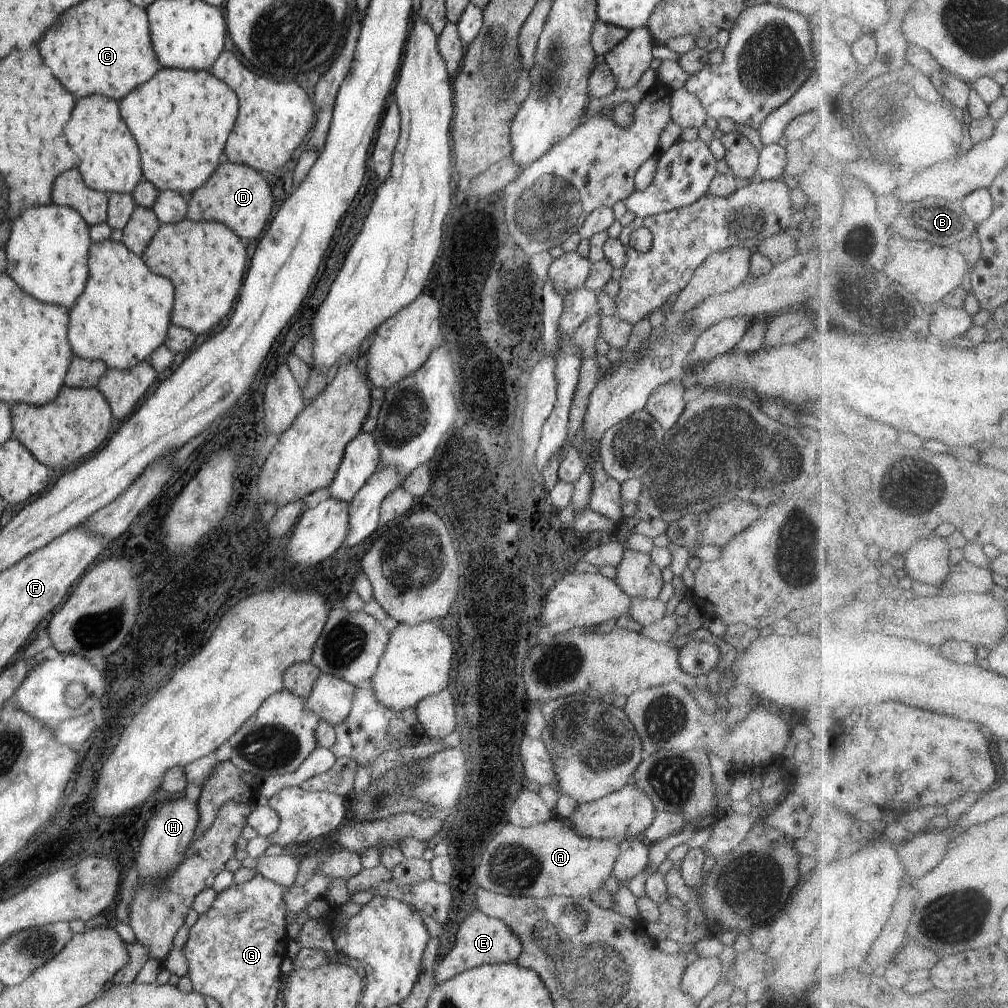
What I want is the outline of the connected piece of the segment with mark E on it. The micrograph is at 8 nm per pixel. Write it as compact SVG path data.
M473 911L460 924L454 946L434 967L434 980L437 986L454 978L457 974L482 965L515 962L522 952L520 939L502 920L486 916L483 912Z

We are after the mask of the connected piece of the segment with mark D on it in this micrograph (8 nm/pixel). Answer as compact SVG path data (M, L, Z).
M222 162L214 170L214 174L211 174L204 184L193 190L187 197L189 203L186 219L194 222L212 222L212 220L222 222L224 226L234 230L234 234L248 240L258 238L266 230L272 204L274 204L266 175L250 166L240 166L232 162Z

